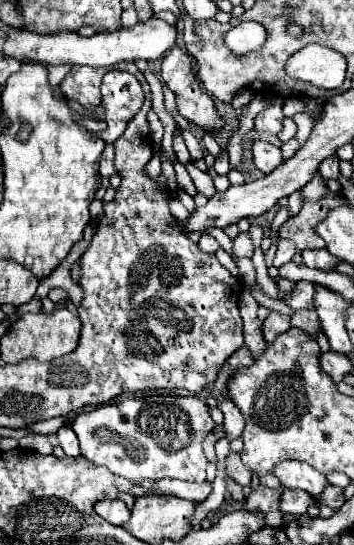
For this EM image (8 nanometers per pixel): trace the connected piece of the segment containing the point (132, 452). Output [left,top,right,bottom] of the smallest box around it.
[71,394,215,484]

